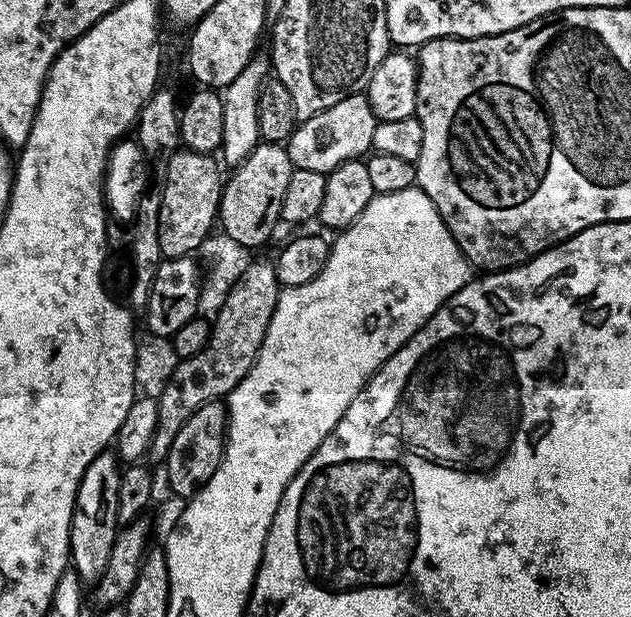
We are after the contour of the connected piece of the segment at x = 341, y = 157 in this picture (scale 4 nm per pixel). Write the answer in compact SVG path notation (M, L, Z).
M367 95L347 96L342 102L334 102L334 106L297 123L286 142L292 167L327 174L342 166L342 162L361 159L372 147L377 123Z

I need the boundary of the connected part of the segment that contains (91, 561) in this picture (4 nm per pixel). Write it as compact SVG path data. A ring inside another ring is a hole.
M115 451L99 452L86 466L78 494L74 498L74 510L70 518L70 557L71 571L78 574L81 585L94 586L110 562L110 550L114 550L116 533L120 531L118 522L118 482L122 471L121 461Z

